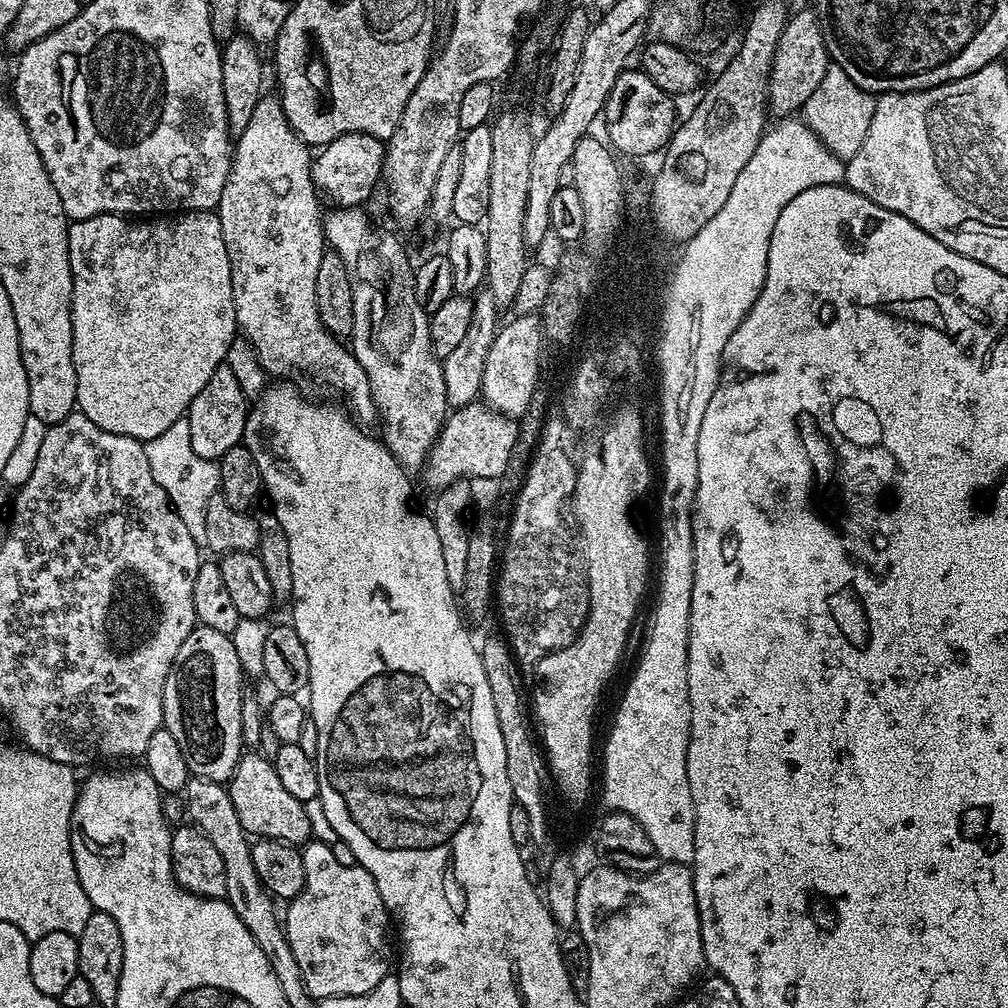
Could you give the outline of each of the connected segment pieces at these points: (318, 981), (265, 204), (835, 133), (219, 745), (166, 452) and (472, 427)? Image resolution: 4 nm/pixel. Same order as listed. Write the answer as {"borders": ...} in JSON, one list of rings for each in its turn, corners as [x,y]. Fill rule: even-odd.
{"borders":[[[[315,838],[303,845],[302,866],[306,866],[306,882],[298,895],[287,901],[285,908],[288,909],[285,912],[283,909],[282,923],[306,990],[316,1002],[335,996],[357,996],[374,990],[374,986],[389,975],[388,959],[392,956],[392,948],[388,945],[390,910],[382,902],[382,894],[378,894],[374,878],[365,868],[342,866],[342,862],[334,858],[332,845]]],[[[261,95],[258,106],[254,106],[254,114],[250,114],[250,122],[246,122],[246,130],[235,137],[230,174],[226,178],[226,186],[222,186],[218,205],[222,242],[226,242],[226,254],[230,254],[236,326],[254,346],[258,362],[262,362],[269,377],[284,382],[309,380],[316,388],[329,388],[341,396],[339,399],[346,405],[347,411],[361,425],[368,426],[378,416],[370,378],[366,378],[366,370],[362,370],[358,358],[354,358],[351,347],[344,345],[343,348],[340,345],[343,343],[330,335],[318,318],[314,285],[318,279],[318,265],[326,251],[326,241],[324,216],[320,212],[321,197],[312,181],[314,156],[309,145],[290,126],[279,95],[268,95]]],[[[829,65],[818,89],[804,103],[802,118],[824,145],[847,162],[862,146],[876,109],[876,96],[862,90],[841,67]]],[[[203,626],[193,628],[178,649],[166,678],[163,723],[163,727],[174,734],[178,746],[182,746],[186,766],[193,777],[221,782],[232,779],[244,748],[244,681],[246,675],[240,666],[231,635]]],[[[187,419],[174,422],[170,430],[158,434],[158,438],[144,444],[146,458],[150,462],[150,470],[166,490],[172,508],[186,522],[186,530],[194,538],[194,542],[201,546],[206,545],[206,506],[213,500],[220,490],[220,466],[215,460],[198,458],[194,454],[194,446],[190,446],[190,426]]],[[[483,402],[449,411],[434,446],[428,451],[428,460],[422,469],[425,482],[432,490],[439,490],[461,478],[495,481],[512,460],[512,451],[516,448],[516,424],[513,417],[495,412]]]]}

